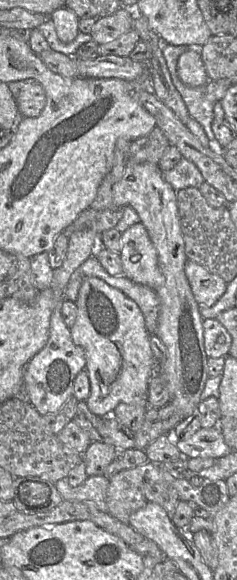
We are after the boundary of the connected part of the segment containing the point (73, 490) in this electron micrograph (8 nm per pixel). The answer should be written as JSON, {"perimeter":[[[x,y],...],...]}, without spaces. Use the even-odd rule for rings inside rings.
{"perimeter":[[[104,476],[88,477],[80,486],[70,486],[68,479],[63,478],[55,482],[55,487],[64,500],[91,501],[96,507],[108,513],[106,503],[109,480]]]}

